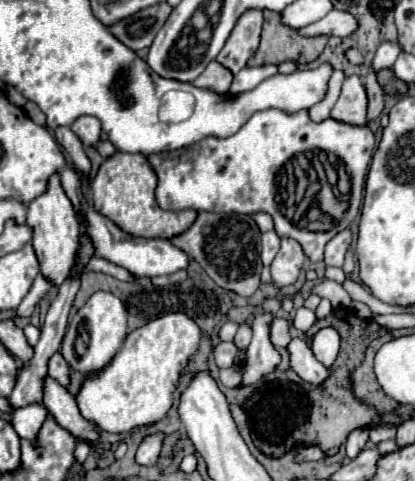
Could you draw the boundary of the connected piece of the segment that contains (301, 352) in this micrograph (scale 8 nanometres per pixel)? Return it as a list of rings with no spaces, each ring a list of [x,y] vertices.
[[[293,338],[287,350],[291,356],[291,368],[293,368],[293,372],[299,374],[301,380],[305,380],[307,384],[313,384],[313,386],[319,386],[327,380],[329,370],[321,362],[315,360],[311,346],[305,338]]]

